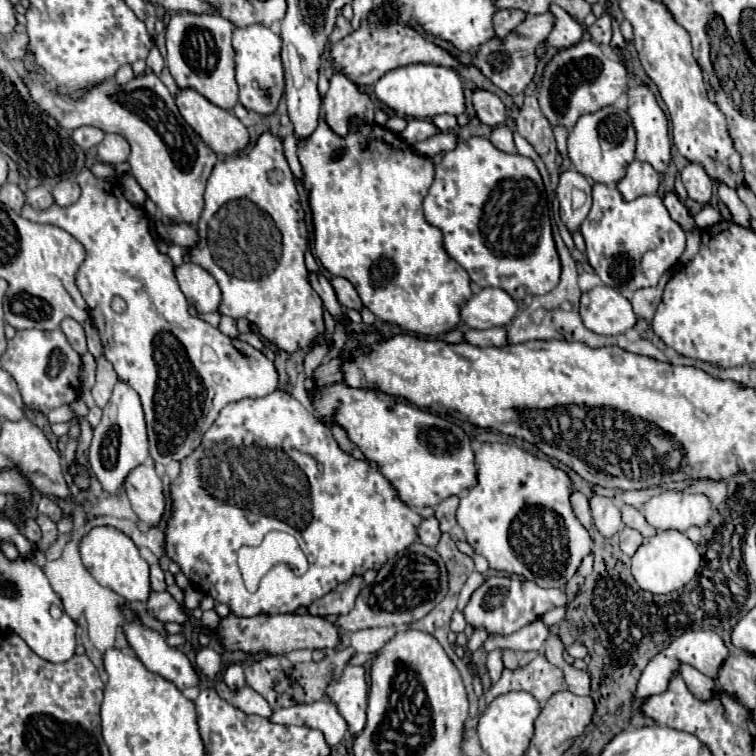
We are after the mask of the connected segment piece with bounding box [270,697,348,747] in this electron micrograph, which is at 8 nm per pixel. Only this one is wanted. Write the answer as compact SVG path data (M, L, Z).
M330 697L324 701L314 701L312 705L292 705L286 709L276 709L270 717L274 723L282 725L306 725L310 729L318 729L324 733L324 739L330 747L338 745L348 731L348 723L340 715L338 707Z

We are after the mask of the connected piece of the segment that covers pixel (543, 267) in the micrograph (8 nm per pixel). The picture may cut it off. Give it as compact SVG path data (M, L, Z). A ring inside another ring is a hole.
M470 137L464 143L458 143L456 149L448 151L442 155L442 161L436 165L436 175L434 175L434 183L424 199L424 215L428 219L428 223L436 225L442 229L444 235L444 249L448 251L448 255L466 269L466 273L470 275L470 279L478 285L478 287L500 287L504 291L510 293L512 299L522 301L526 295L544 295L548 291L552 291L558 281L560 281L560 257L556 253L556 245L554 245L554 237L552 237L552 225L550 225L550 215L548 215L548 199L546 199L546 189L542 183L542 177L536 169L536 165L532 163L532 159L522 157L522 155L508 155L498 151L488 139L484 137Z

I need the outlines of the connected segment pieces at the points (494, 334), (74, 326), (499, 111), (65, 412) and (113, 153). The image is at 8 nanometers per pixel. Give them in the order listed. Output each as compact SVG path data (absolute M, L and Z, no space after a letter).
M492 327L486 331L468 329L466 341L476 347L504 347L508 343L508 333L504 327Z
M66 317L62 323L60 323L60 329L64 331L64 335L68 337L68 343L72 345L72 349L76 349L80 355L86 353L86 337L84 337L84 329L78 321Z
M476 89L472 93L472 101L474 101L474 109L476 109L476 117L490 127L500 127L506 123L506 107L504 103L492 95L490 91L484 89Z
M62 405L59 408L51 410L47 414L50 425L56 423L69 422L72 419L73 412L68 405Z
M106 135L104 141L98 145L98 157L110 165L118 165L126 161L128 155L130 155L130 145L120 135Z

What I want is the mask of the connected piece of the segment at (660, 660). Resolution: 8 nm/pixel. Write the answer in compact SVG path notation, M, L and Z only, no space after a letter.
M688 631L684 635L680 635L676 641L672 641L662 653L658 653L648 665L646 669L642 671L640 675L640 681L636 685L636 691L634 691L634 697L636 699L646 699L650 695L656 695L656 693L662 693L666 687L668 687L668 681L674 673L678 673L678 665L680 663L690 663L692 667L696 667L700 673L708 675L708 677L714 677L720 669L720 665L724 663L724 659L730 655L728 647L724 645L722 637L714 631Z

